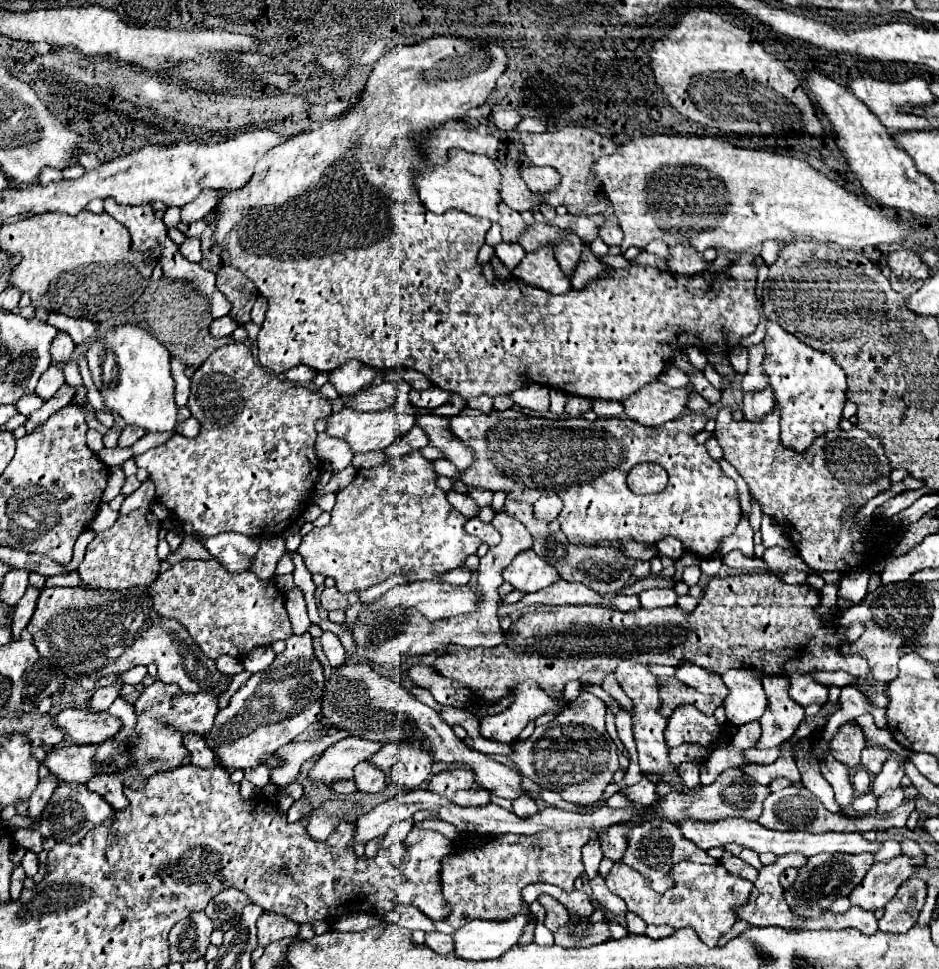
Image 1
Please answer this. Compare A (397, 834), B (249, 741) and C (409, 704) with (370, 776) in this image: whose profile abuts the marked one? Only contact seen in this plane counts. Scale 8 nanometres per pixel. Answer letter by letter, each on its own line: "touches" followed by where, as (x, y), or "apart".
A: apart
B: apart
C: apart

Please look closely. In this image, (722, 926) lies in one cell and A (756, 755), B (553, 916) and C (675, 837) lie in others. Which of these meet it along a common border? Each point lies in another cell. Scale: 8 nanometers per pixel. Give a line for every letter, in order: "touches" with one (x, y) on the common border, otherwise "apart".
A: apart
B: apart
C: touches (670, 873)

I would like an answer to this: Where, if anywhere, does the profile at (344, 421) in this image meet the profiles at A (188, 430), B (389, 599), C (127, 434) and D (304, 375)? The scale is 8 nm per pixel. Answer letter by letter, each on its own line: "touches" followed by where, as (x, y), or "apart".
A: apart
B: apart
C: apart
D: apart

